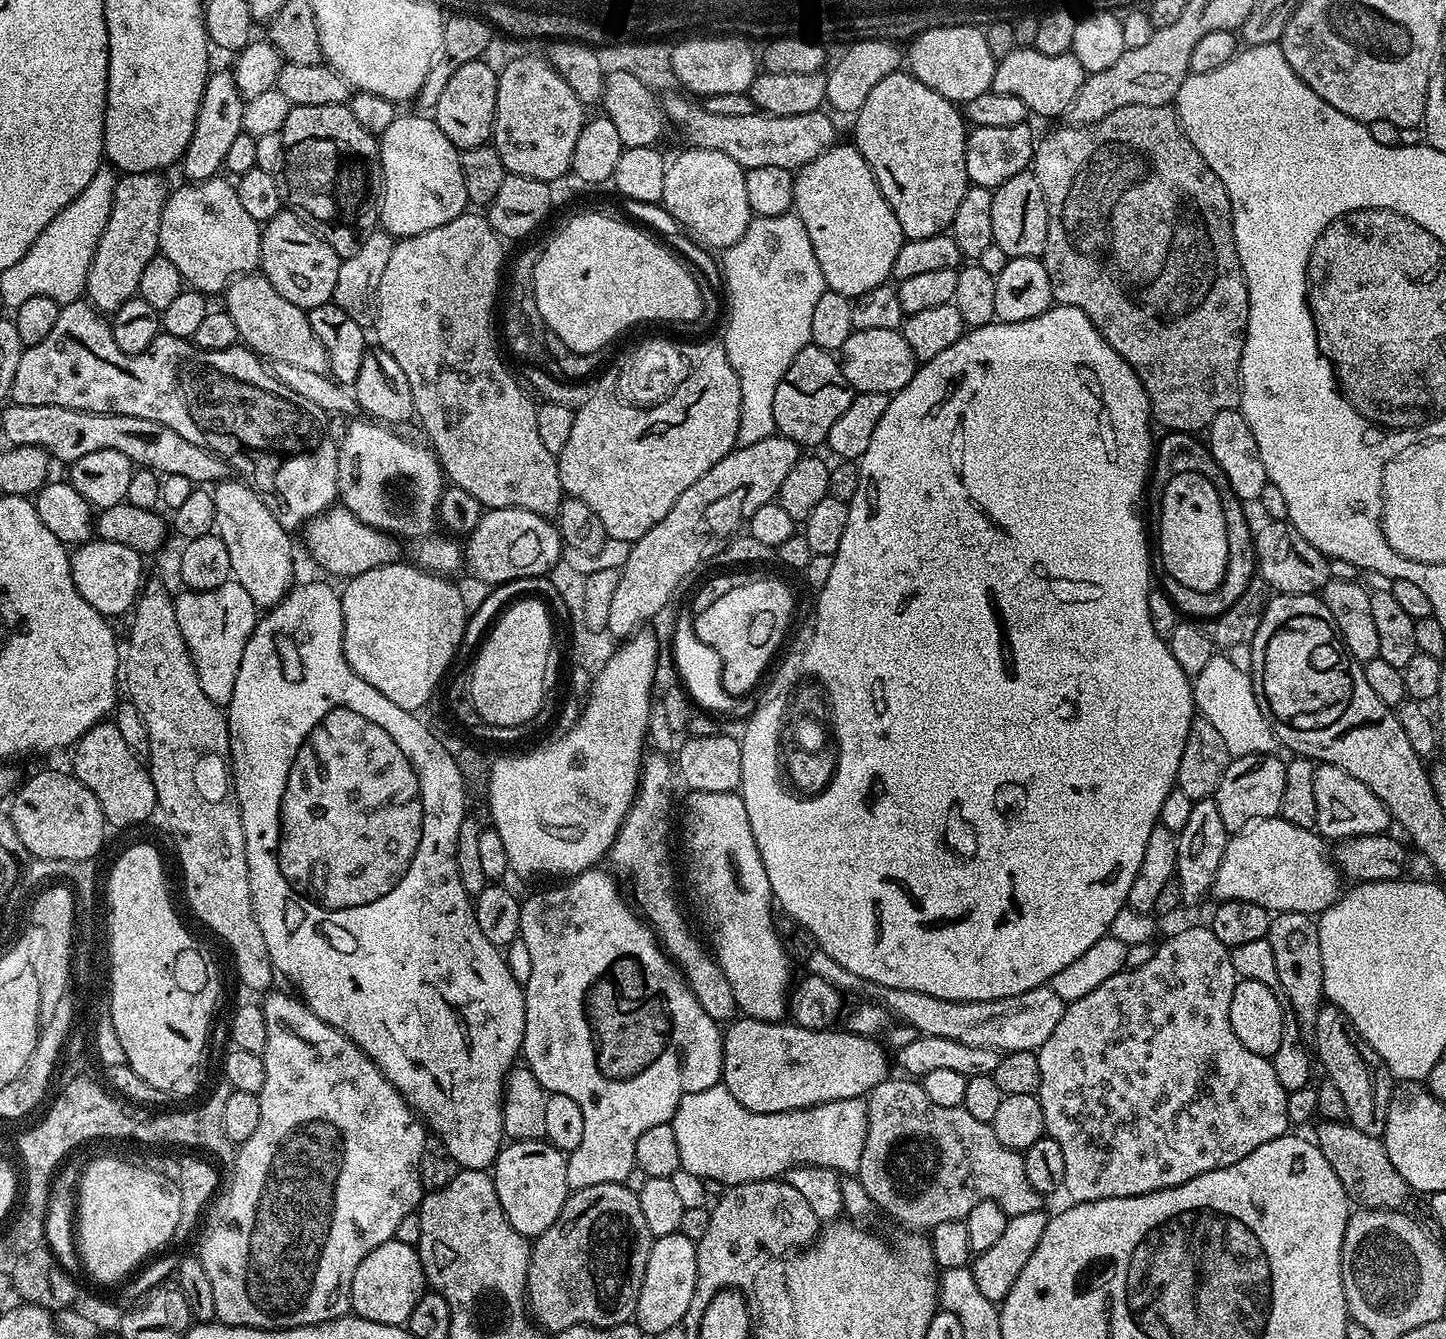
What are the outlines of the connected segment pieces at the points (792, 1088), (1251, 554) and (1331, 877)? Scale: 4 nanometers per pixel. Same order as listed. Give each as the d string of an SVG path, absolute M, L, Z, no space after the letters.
M736 1018L723 1029L724 1034L724 1087L751 1112L774 1114L791 1112L798 1108L814 1108L817 1104L842 1098L864 1098L883 1080L889 1079L888 1056L879 1039L859 1036L843 1030L804 1028L795 1022L775 1022Z
M1220 500L1222 510L1226 518L1226 534L1228 535L1228 565L1222 582L1214 590L1209 592L1195 592L1182 582L1178 582L1173 576L1165 575L1162 584L1163 591L1168 593L1174 606L1180 611L1181 617L1191 618L1196 622L1207 622L1218 615L1230 610L1230 606L1238 601L1238 598L1245 593L1252 579L1258 576L1258 565L1256 563L1256 538L1246 524L1246 517L1243 508L1228 508L1228 500Z
M1275 815L1255 821L1229 839L1222 866L1212 883L1211 895L1217 896L1215 899L1220 902L1254 902L1270 914L1300 912L1315 917L1340 899L1340 883L1340 869L1332 861L1325 837Z

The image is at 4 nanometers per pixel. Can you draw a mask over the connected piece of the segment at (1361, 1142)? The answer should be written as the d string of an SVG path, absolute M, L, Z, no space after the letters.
M1322 1120L1317 1126L1314 1142L1351 1199L1357 1199L1359 1205L1367 1208L1396 1210L1403 1205L1401 1203L1408 1195L1407 1184L1398 1170L1394 1169L1388 1151L1379 1137L1363 1134L1345 1121Z

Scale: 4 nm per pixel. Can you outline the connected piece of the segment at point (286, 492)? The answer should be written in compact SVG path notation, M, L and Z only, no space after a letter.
M81 298L72 300L61 307L58 322L54 322L50 334L46 334L46 338L42 342L25 347L24 352L20 355L18 370L14 374L10 400L11 403L22 406L66 406L74 410L86 410L98 414L122 414L130 418L150 418L150 422L162 422L162 426L170 426L170 430L174 430L174 434L182 434L182 438L186 438L186 442L194 442L194 446L202 446L207 452L219 456L225 464L230 466L231 471L237 477L243 478L248 487L260 495L262 502L266 502L266 506L270 506L270 514L274 514L274 518L278 518L278 522L282 522L282 526L289 534L295 533L295 528L296 531L303 529L309 520L328 511L338 500L336 495L338 490L338 458L336 457L338 444L334 436L332 440L332 432L328 429L329 413L314 406L314 402L302 398L302 394L294 394L294 390L290 390L290 386L284 386L282 382L278 382L278 378L273 376L266 367L265 361L257 356L251 348L237 346L226 350L202 350L197 344L192 343L191 339L183 340L177 336L161 334L154 338L154 342L150 342L150 346L146 350L142 350L142 354L126 354L122 350L118 350L118 342L114 342L111 323L94 305L88 303L87 299Z

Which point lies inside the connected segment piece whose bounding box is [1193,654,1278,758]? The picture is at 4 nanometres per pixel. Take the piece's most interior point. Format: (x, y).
(1224, 695)

